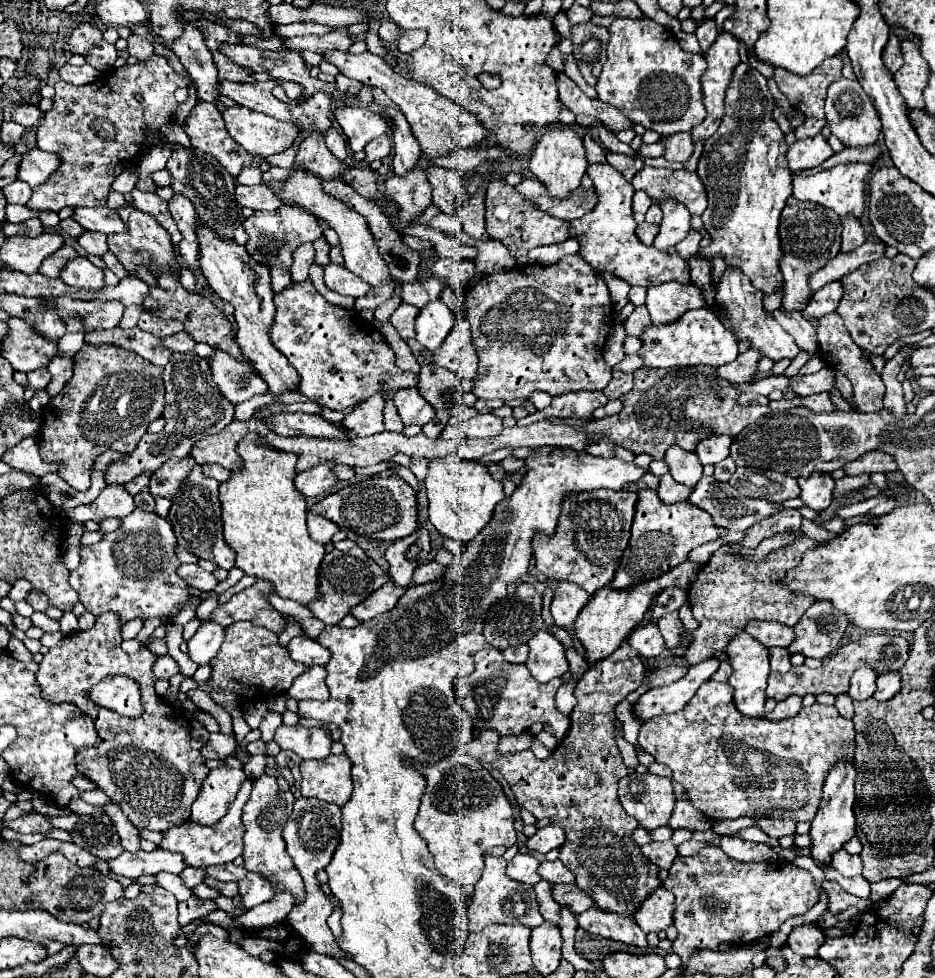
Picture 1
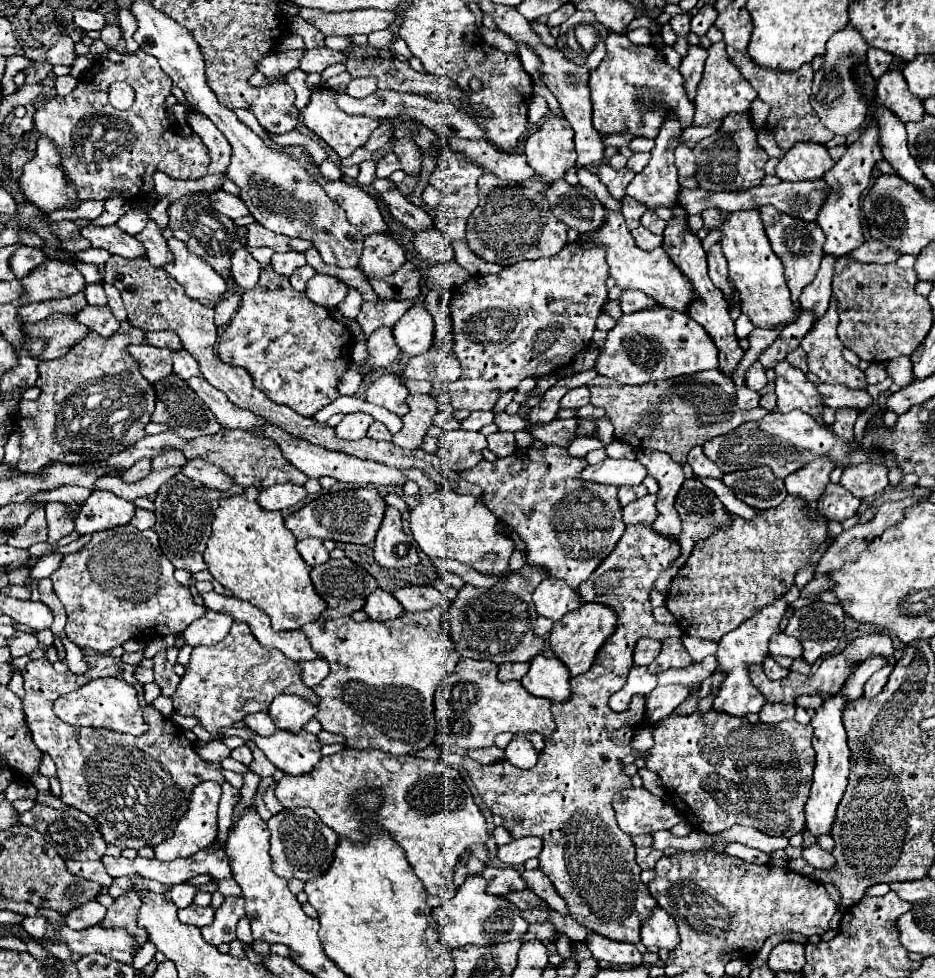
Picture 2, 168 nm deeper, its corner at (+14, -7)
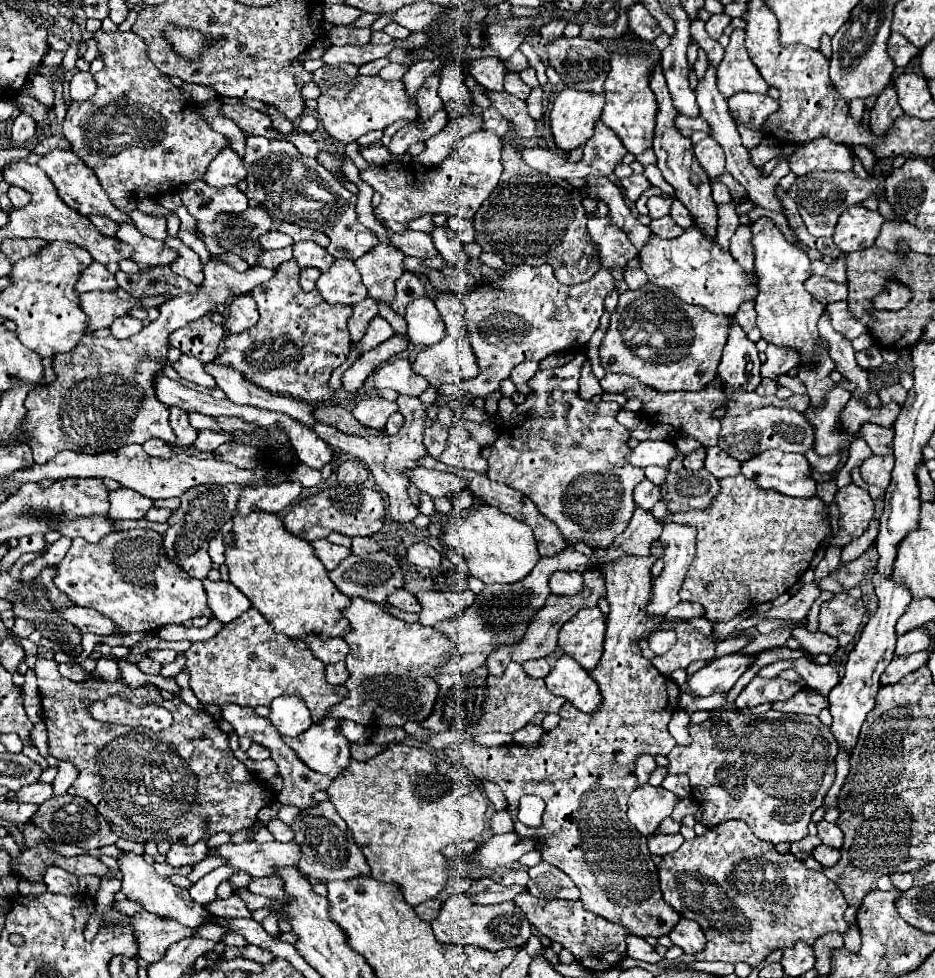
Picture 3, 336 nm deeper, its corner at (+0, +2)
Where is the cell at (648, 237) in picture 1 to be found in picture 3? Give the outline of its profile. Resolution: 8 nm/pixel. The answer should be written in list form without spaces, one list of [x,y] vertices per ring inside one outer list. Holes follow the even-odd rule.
[[[666,215],[662,219],[654,219],[650,223],[650,229],[654,231],[654,235],[658,235],[662,239],[674,239],[674,237],[680,237],[684,233],[684,229],[678,227],[670,215]]]

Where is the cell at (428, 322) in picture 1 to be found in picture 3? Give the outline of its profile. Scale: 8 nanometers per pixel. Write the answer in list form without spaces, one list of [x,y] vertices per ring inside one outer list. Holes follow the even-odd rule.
[[[420,297],[406,307],[408,337],[414,345],[434,345],[446,335],[446,325],[432,299]]]

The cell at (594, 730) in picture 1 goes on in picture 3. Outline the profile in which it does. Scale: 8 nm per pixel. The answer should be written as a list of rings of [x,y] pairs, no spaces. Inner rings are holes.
[[[660,541],[652,545],[652,557],[620,557],[612,563],[602,565],[602,573],[606,577],[606,589],[608,589],[608,627],[606,627],[606,641],[604,641],[604,655],[594,671],[590,671],[590,677],[600,683],[602,691],[602,707],[594,715],[580,713],[578,709],[570,707],[570,703],[564,703],[560,709],[560,723],[556,729],[546,731],[542,735],[542,741],[538,743],[538,749],[522,749],[522,745],[500,745],[500,747],[482,747],[474,741],[454,743],[444,749],[448,759],[454,765],[464,765],[466,771],[476,775],[476,779],[488,779],[496,783],[508,801],[508,811],[514,819],[514,831],[522,837],[538,837],[538,851],[542,855],[542,861],[556,865],[562,869],[574,885],[580,889],[580,901],[584,907],[610,923],[618,923],[626,929],[630,929],[638,937],[662,937],[668,935],[674,925],[680,921],[680,913],[676,913],[664,899],[658,885],[658,873],[656,865],[650,859],[650,851],[646,845],[646,837],[638,833],[638,829],[628,821],[626,817],[626,799],[628,795],[638,787],[634,765],[638,755],[668,755],[676,741],[668,733],[670,717],[678,711],[680,703],[680,689],[670,679],[660,675],[648,659],[642,657],[642,651],[638,647],[638,639],[656,627],[664,617],[648,617],[646,615],[646,603],[652,593],[652,575],[650,569],[658,557],[662,557]],[[522,795],[538,795],[546,801],[546,809],[542,815],[540,827],[526,827],[524,823],[516,821],[518,813],[518,799]]]

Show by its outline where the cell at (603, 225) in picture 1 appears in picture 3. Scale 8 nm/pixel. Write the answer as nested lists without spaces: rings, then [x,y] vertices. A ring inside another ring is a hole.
[[[698,227],[686,229],[670,241],[654,235],[640,251],[640,261],[640,269],[648,275],[648,281],[672,289],[684,303],[706,307],[712,313],[734,315],[744,301],[752,301],[758,295],[756,273],[746,273],[730,251],[722,251],[716,237],[708,239]]]

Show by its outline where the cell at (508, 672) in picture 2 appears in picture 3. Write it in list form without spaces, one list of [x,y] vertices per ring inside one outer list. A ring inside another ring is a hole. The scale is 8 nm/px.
[[[532,659],[532,661],[526,661],[522,667],[530,677],[536,677],[536,679],[544,679],[550,673],[550,665],[546,659]]]

